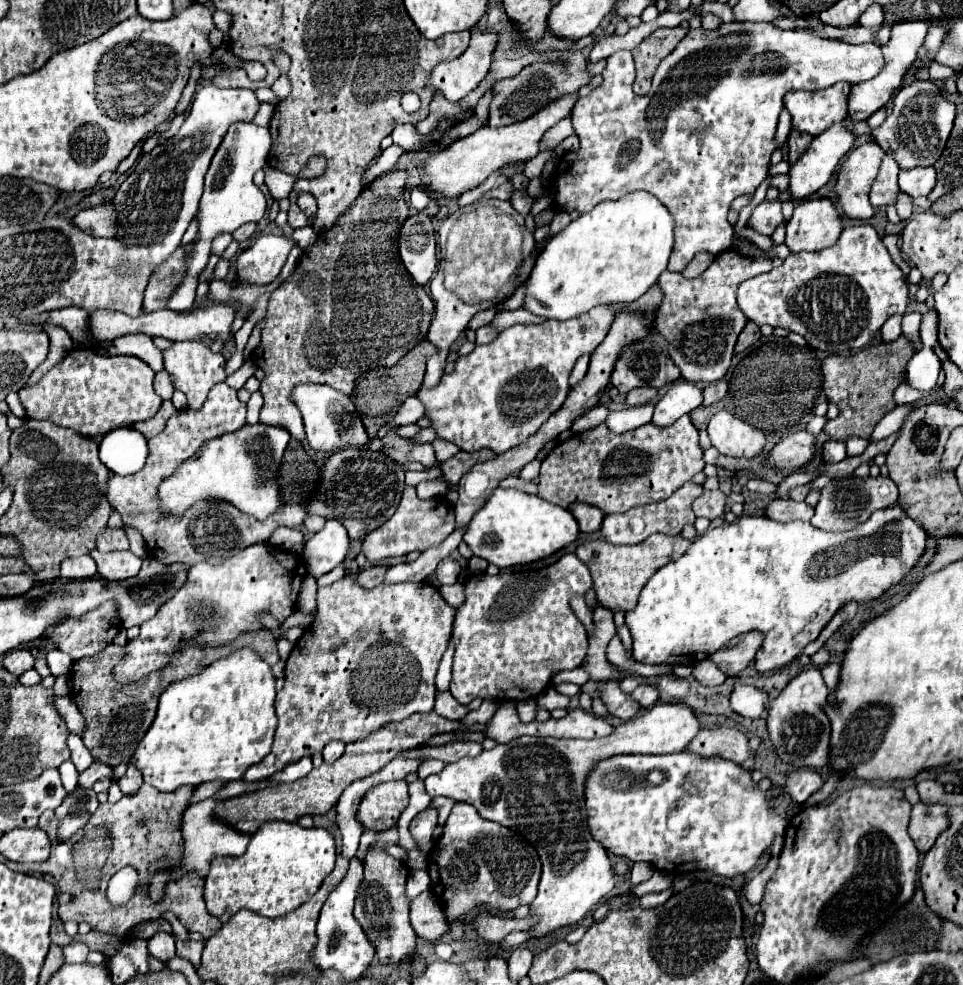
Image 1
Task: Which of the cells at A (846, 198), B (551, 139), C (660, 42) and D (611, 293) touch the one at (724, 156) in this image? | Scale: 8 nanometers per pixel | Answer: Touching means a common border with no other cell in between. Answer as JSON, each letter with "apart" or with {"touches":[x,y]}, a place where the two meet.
{"A":"apart","B":{"touches":[572,125]},"C":{"touches":[656,68]},"D":{"touches":[653,196]}}

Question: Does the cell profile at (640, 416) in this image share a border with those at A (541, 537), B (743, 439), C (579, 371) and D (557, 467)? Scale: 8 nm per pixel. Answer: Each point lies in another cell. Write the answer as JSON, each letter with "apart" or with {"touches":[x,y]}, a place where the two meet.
{"A":"apart","B":"apart","C":"apart","D":{"touches":[627,431]}}

